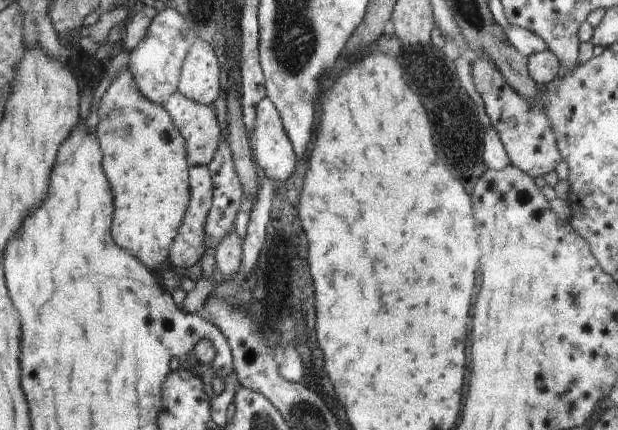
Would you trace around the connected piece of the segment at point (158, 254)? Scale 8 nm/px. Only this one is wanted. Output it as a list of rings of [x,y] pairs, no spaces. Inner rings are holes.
[[[124,66],[124,68],[118,72],[103,96],[101,96],[98,107],[98,118],[99,122],[95,129],[96,138],[99,139],[99,145],[104,146],[104,170],[108,170],[108,182],[111,183],[111,188],[114,186],[114,190],[116,190],[116,226],[111,226],[112,234],[116,234],[116,242],[120,242],[120,246],[123,247],[125,251],[130,252],[132,256],[135,256],[146,266],[151,266],[153,269],[160,271],[163,267],[167,266],[169,246],[178,234],[178,229],[180,228],[184,214],[186,214],[186,208],[190,208],[191,188],[188,186],[188,164],[186,164],[184,138],[182,138],[180,131],[174,126],[171,115],[168,114],[166,108],[159,103],[154,103],[150,99],[147,99],[141,93],[135,81],[135,76],[128,69],[128,66]]]

